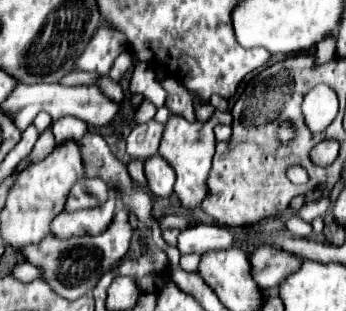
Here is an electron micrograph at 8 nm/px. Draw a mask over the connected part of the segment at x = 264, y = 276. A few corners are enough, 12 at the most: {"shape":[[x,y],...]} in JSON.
{"shape":[[260,246],[250,254],[262,290],[278,286],[300,260]]}

